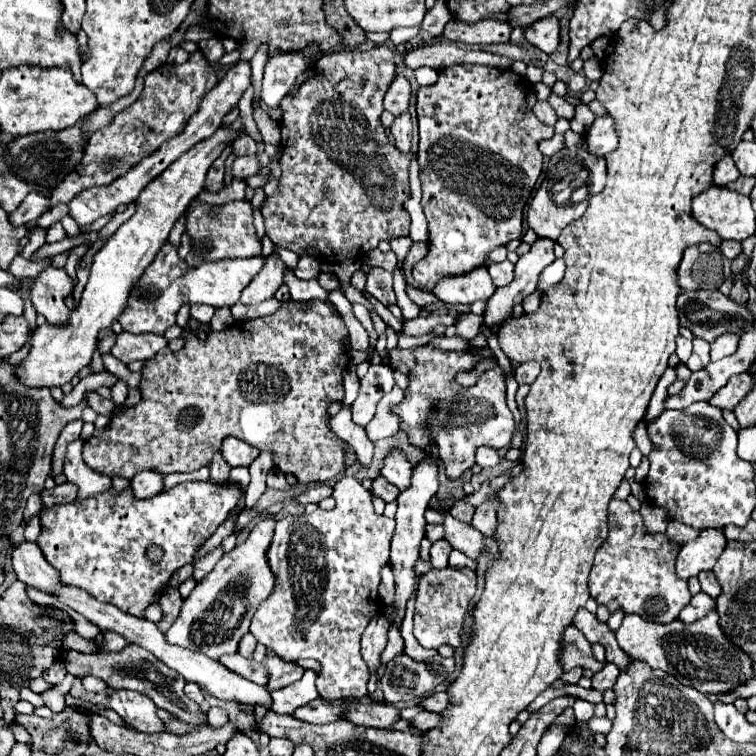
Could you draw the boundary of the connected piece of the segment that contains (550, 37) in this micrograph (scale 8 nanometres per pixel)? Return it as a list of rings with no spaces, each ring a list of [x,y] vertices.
[[[555,15],[543,17],[525,27],[525,39],[541,49],[543,53],[553,53],[559,45],[559,19]]]

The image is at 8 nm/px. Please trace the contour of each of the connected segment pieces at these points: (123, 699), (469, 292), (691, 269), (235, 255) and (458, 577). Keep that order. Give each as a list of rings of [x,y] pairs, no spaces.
[[[111,689],[107,701],[109,707],[115,709],[135,731],[167,733],[165,723],[157,717],[157,707],[151,697],[127,689]]]
[[[477,267],[475,271],[451,279],[443,279],[439,287],[435,287],[435,295],[447,305],[471,305],[475,301],[487,301],[495,291],[495,285],[485,267]]]
[[[701,243],[685,249],[679,265],[681,289],[695,289],[695,287],[719,289],[719,285],[729,275],[731,275],[731,261],[711,243]]]
[[[197,197],[191,201],[187,209],[187,221],[185,221],[185,233],[191,239],[193,251],[203,261],[223,261],[223,259],[243,259],[243,257],[261,257],[263,255],[263,243],[255,233],[253,227],[253,211],[249,201],[231,201],[225,205],[209,205],[199,201]]]
[[[431,569],[423,575],[419,583],[417,603],[415,603],[415,637],[427,649],[437,649],[441,645],[461,647],[463,621],[469,611],[469,603],[475,595],[475,571],[471,569]]]

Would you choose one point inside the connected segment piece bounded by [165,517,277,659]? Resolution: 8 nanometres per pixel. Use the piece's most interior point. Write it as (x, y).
(244, 575)

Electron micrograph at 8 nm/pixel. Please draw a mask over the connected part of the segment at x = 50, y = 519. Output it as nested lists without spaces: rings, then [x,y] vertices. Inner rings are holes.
[[[183,483],[173,489],[165,489],[163,493],[151,499],[135,499],[131,489],[117,493],[115,489],[107,491],[107,495],[99,495],[95,499],[85,499],[83,503],[65,503],[59,507],[51,507],[39,513],[41,517],[41,535],[37,545],[41,547],[45,559],[59,571],[63,583],[81,587],[89,591],[95,599],[113,603],[131,615],[143,617],[143,609],[153,603],[155,593],[169,581],[169,577],[183,565],[193,561],[199,545],[205,543],[213,531],[223,525],[223,521],[237,507],[243,489],[239,483]],[[149,545],[161,545],[165,555],[159,563],[153,563],[145,557],[145,549]]]

